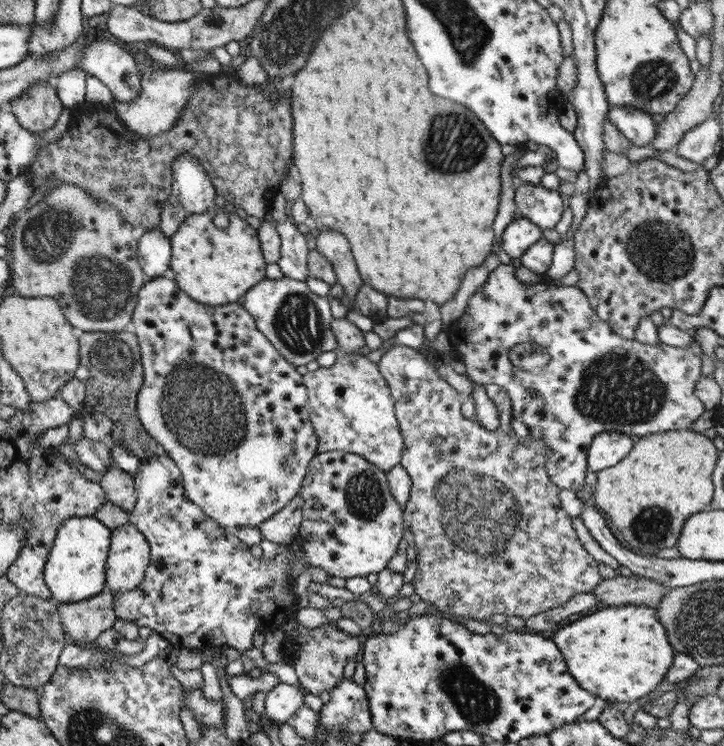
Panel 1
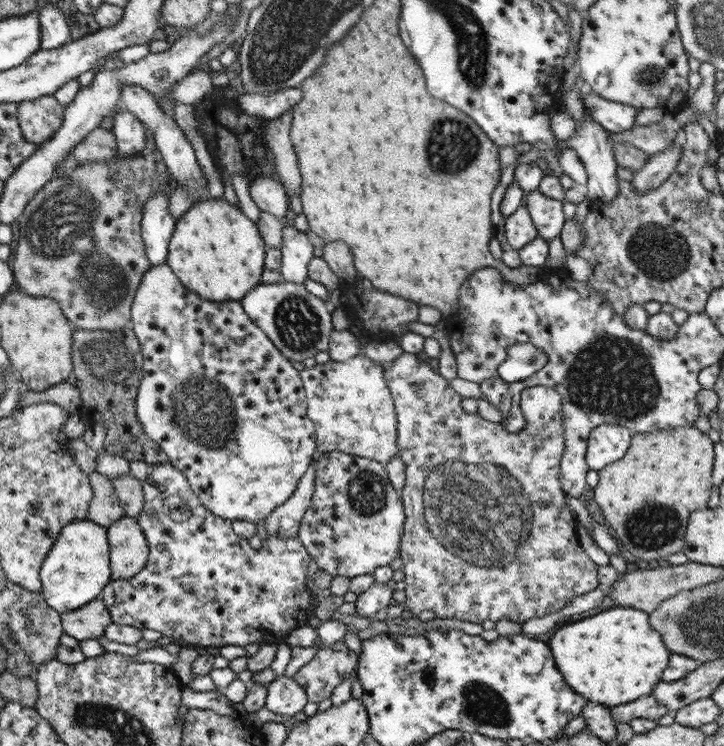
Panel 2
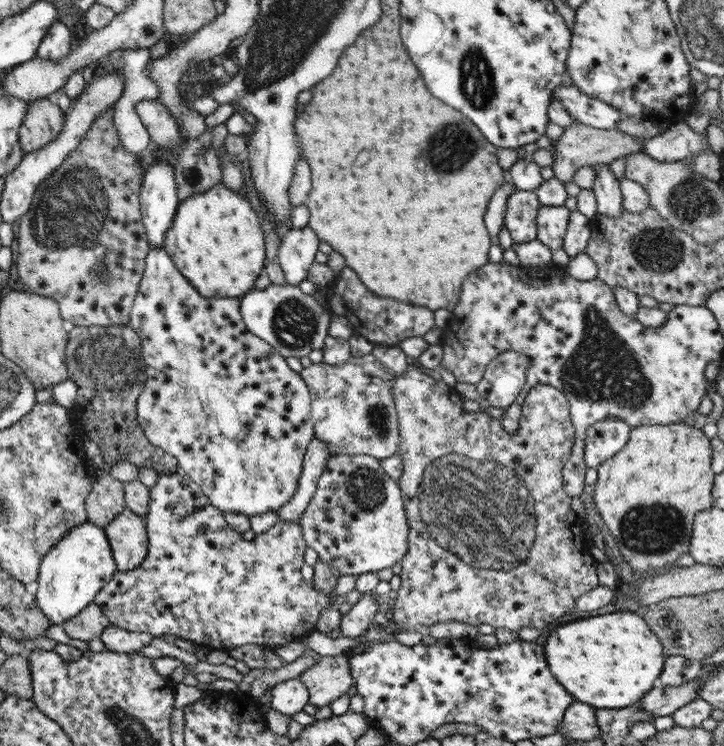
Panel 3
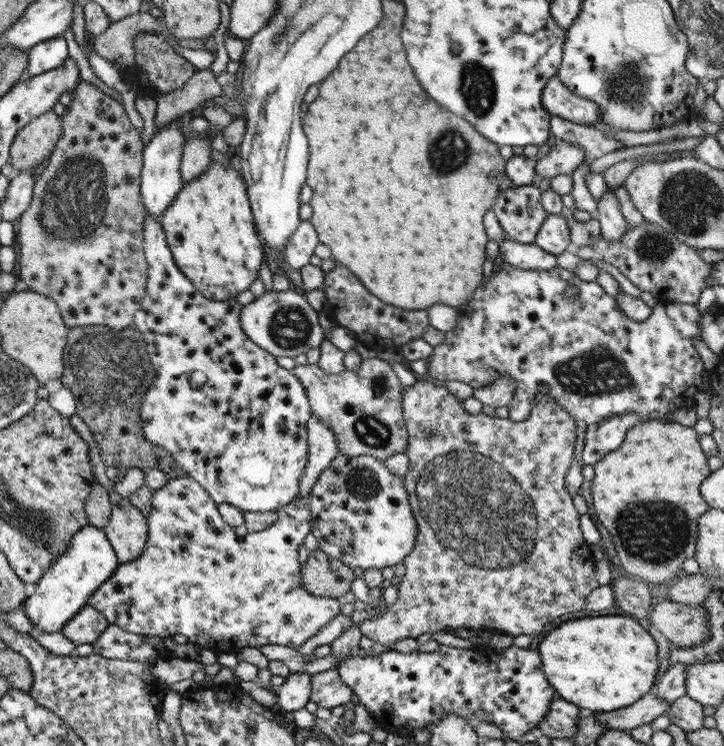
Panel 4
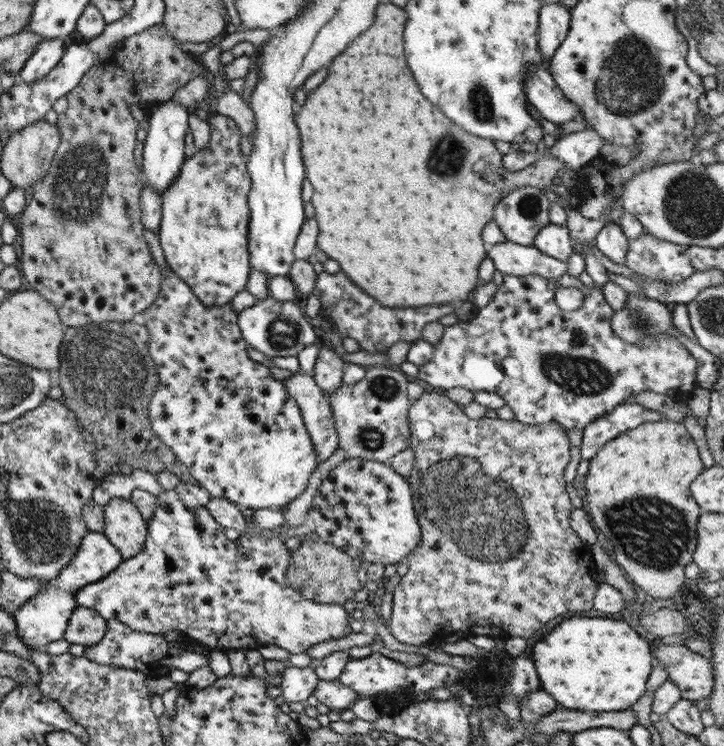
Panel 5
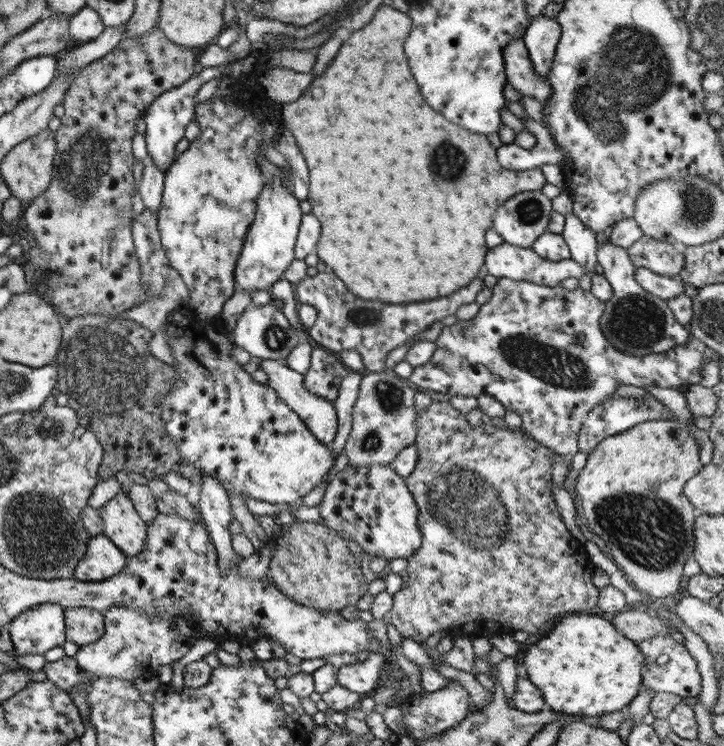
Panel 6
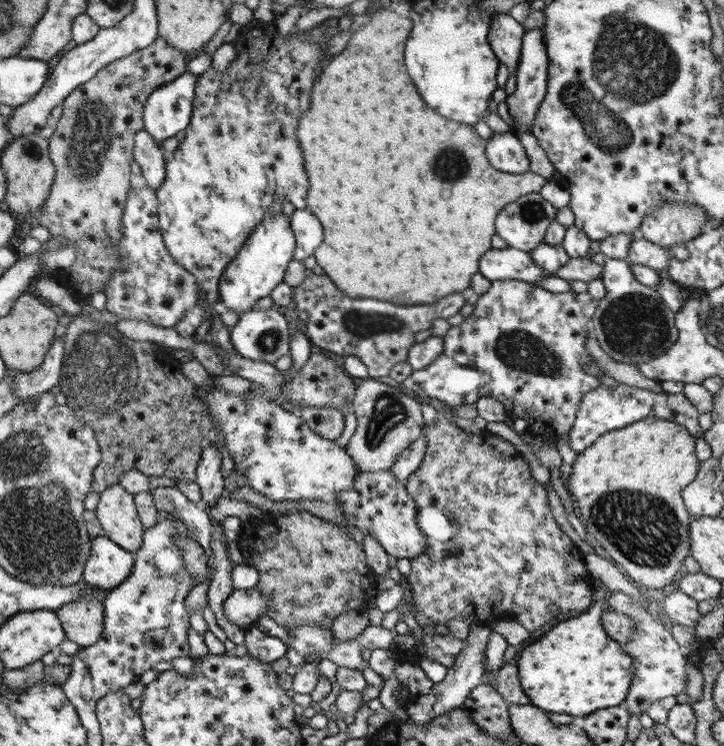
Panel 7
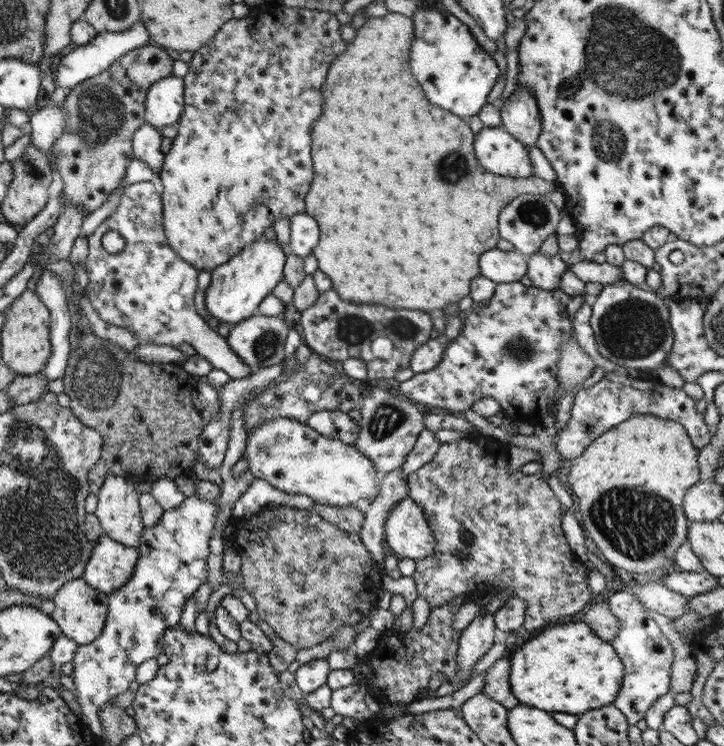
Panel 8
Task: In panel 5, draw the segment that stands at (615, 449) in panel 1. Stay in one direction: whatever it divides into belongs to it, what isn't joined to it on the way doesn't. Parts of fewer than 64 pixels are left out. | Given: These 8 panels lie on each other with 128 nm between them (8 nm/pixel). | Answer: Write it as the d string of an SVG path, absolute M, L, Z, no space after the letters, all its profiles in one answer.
M635 402L616 406L612 412L586 424L581 440L581 460L593 460L597 453L610 440L618 438L623 432L632 430L646 422L662 420L658 411L645 408Z

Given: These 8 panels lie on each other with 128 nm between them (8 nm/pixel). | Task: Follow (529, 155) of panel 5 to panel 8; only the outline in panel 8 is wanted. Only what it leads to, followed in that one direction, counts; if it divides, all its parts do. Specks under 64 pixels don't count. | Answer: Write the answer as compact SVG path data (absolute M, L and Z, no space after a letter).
M484 126L473 145L476 159L488 172L515 179L534 175L528 147L502 126Z

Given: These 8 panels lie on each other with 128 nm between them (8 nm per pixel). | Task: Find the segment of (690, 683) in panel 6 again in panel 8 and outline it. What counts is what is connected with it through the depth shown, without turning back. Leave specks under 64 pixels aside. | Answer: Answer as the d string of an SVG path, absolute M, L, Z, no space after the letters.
M618 591L608 600L607 605L621 624L621 630L618 630L612 644L624 663L622 688L612 704L626 715L628 726L636 725L639 720L645 718L654 701L669 692L670 672L675 658L674 647L650 616L649 610L633 595Z

